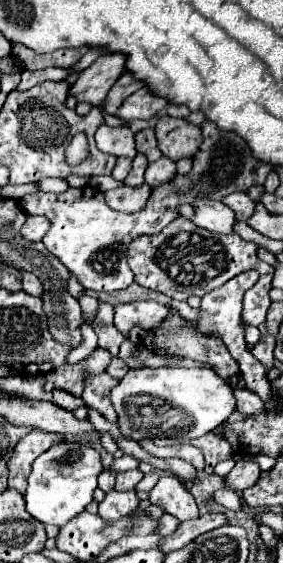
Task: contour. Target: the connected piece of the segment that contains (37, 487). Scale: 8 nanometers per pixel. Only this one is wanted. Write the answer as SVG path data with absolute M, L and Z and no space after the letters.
M60 443L42 453L32 467L26 489L26 511L44 525L66 525L72 517L84 511L98 487L96 479L102 473L100 455L92 443Z

